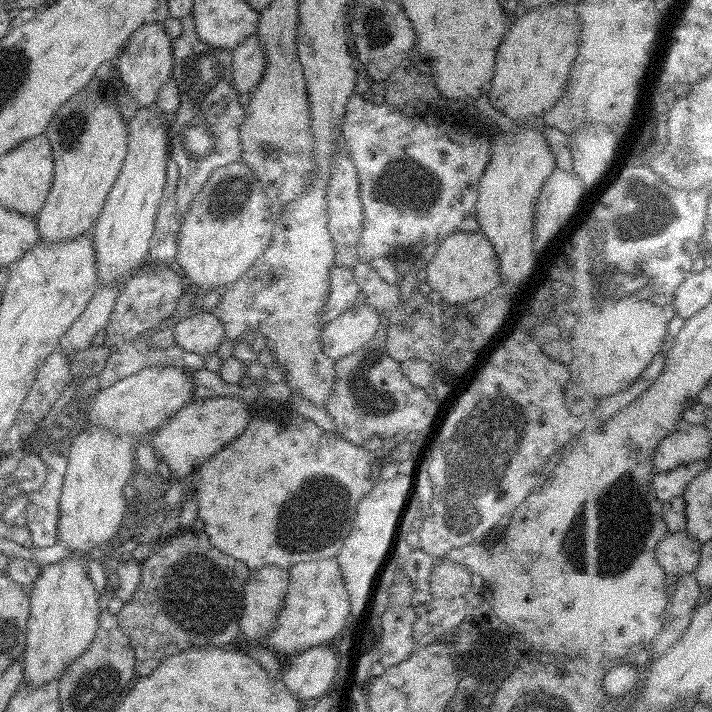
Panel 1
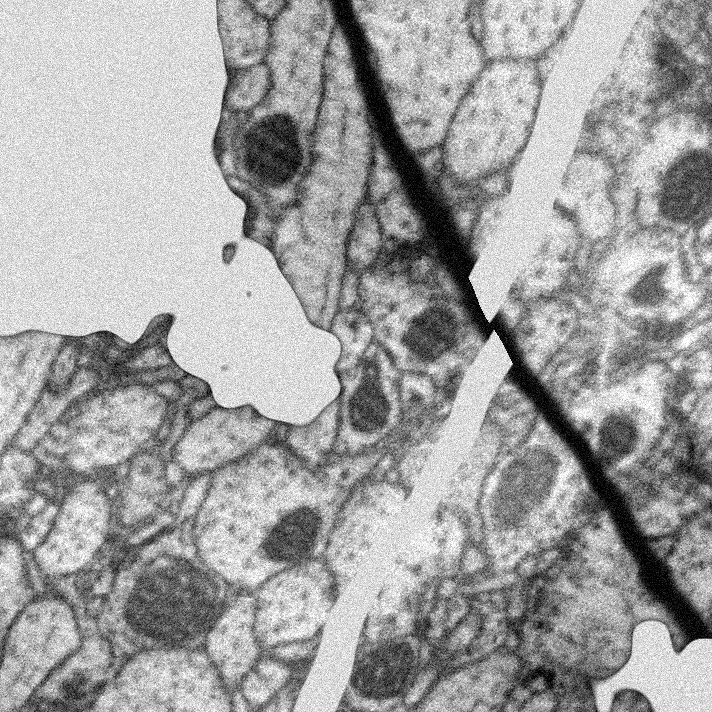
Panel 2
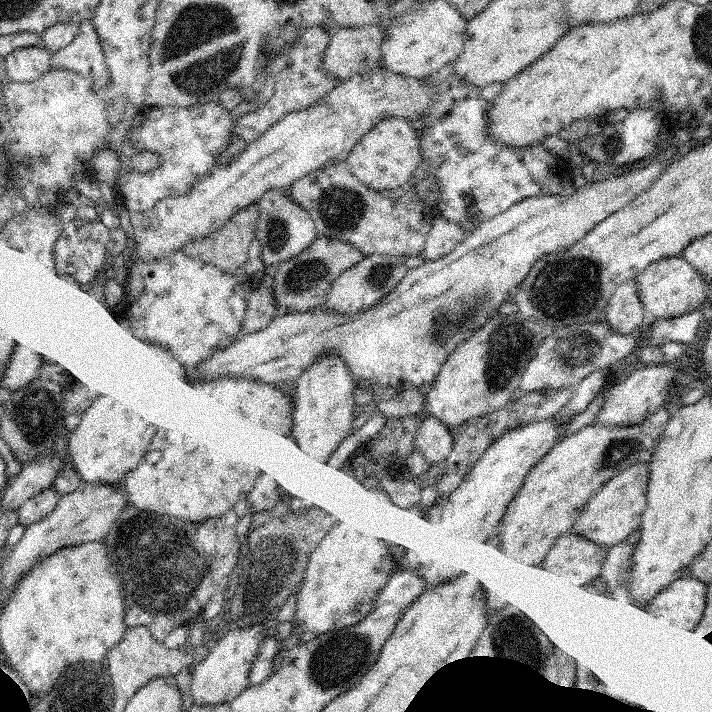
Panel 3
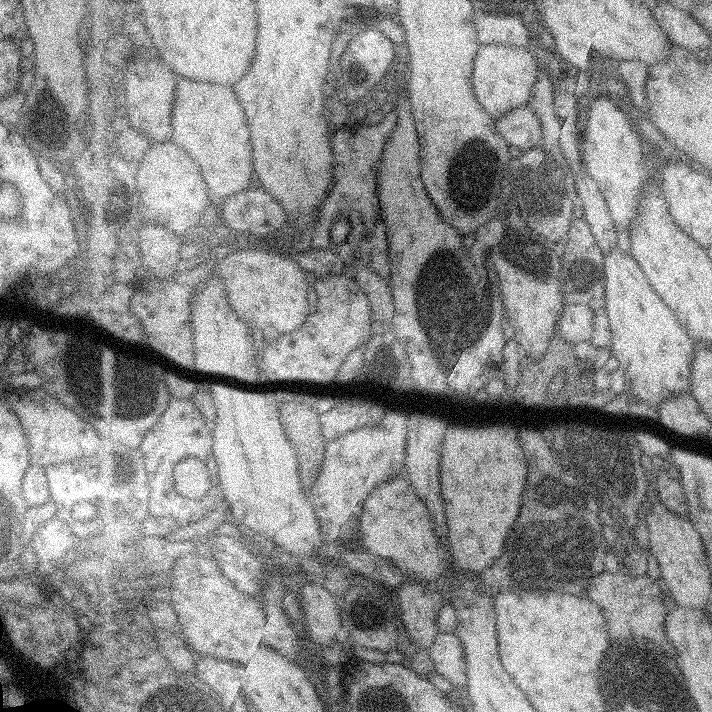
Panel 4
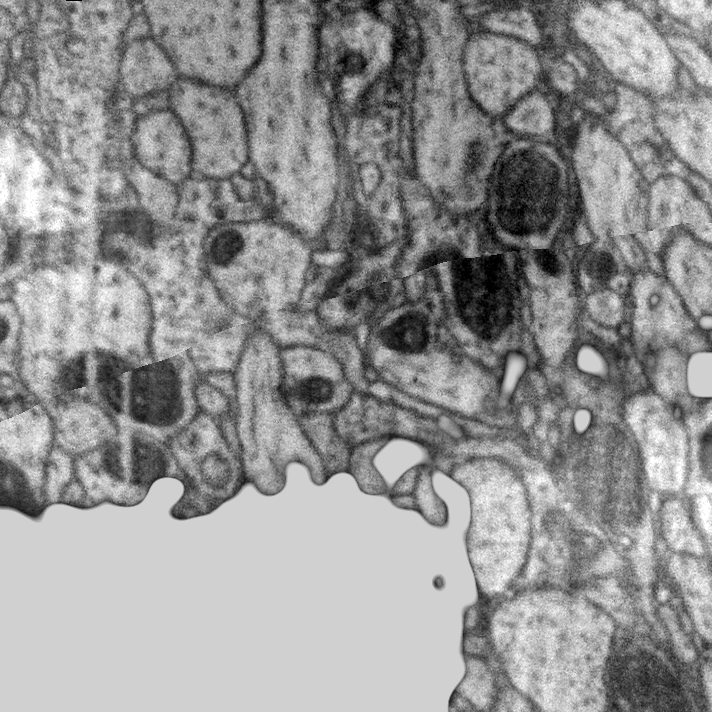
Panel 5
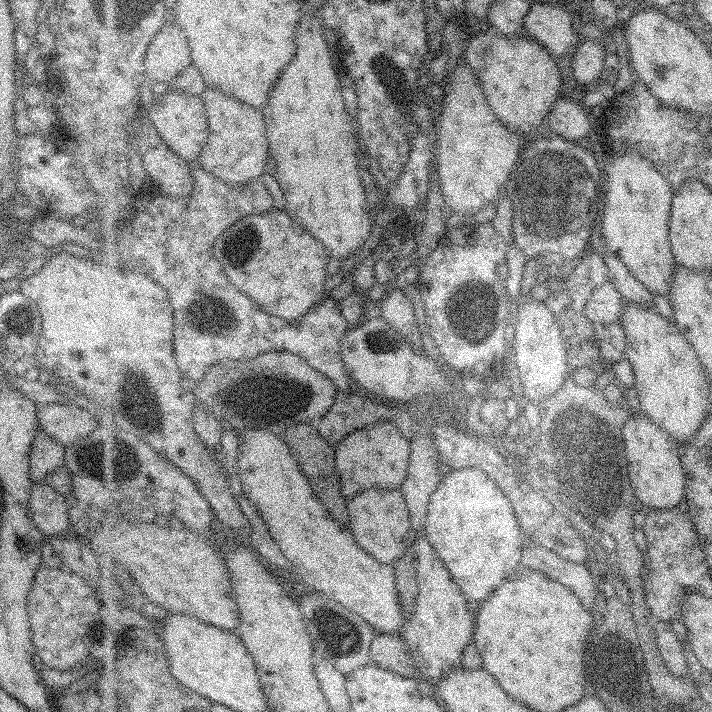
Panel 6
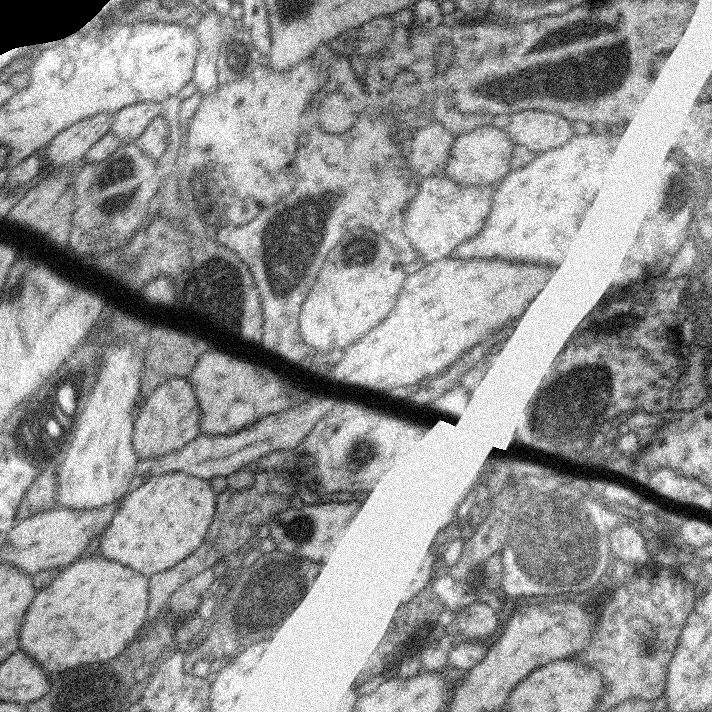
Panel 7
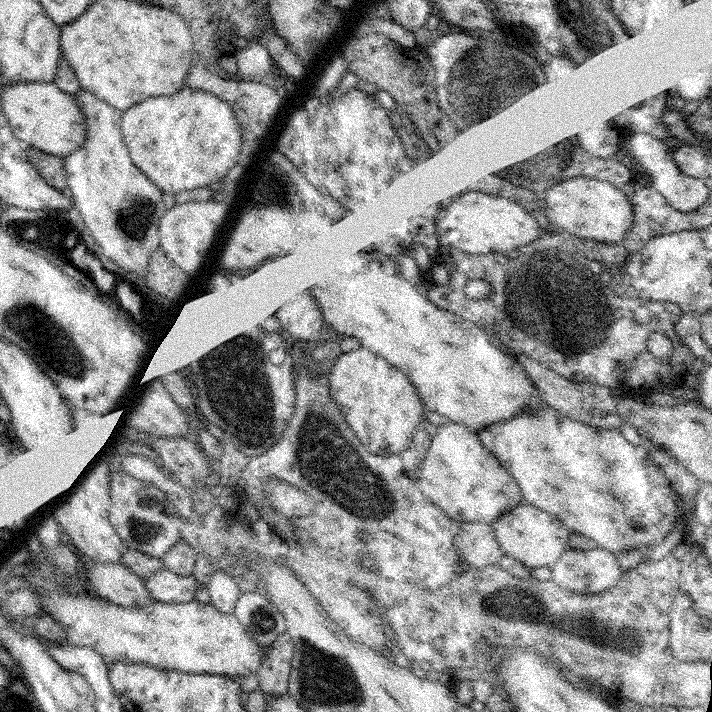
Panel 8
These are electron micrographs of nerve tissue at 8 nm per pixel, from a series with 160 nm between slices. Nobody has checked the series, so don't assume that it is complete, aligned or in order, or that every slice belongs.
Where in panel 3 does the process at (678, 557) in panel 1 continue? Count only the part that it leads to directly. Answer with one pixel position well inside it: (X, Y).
(26, 64)

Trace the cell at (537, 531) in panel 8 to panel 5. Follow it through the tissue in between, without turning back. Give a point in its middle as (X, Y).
(162, 144)

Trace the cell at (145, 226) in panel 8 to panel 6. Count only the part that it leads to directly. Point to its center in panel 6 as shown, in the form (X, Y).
(330, 559)

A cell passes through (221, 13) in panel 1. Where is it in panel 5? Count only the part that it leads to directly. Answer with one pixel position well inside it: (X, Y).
(501, 71)

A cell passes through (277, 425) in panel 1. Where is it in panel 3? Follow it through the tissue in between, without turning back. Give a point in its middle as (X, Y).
(197, 467)

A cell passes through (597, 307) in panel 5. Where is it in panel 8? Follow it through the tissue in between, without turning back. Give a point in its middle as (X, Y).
(409, 8)

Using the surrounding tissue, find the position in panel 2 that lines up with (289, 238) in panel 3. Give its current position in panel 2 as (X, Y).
(406, 401)

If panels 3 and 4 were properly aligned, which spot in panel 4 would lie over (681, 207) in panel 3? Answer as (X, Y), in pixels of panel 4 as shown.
(431, 24)

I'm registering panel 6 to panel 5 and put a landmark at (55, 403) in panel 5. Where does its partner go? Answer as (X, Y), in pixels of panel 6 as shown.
(38, 408)

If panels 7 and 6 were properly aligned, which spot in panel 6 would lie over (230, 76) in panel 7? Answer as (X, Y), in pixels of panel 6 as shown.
(42, 328)

